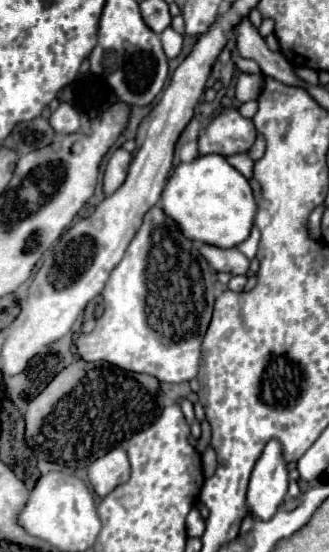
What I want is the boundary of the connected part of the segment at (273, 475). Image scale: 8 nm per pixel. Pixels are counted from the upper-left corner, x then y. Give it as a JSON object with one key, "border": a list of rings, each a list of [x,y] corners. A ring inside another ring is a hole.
{"border":[[[269,440],[263,448],[249,480],[247,506],[261,520],[269,520],[287,494],[289,470],[279,440]]]}

